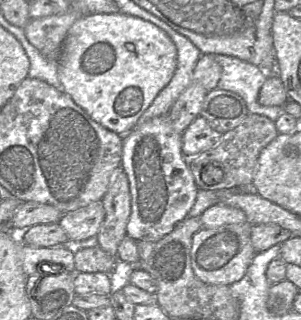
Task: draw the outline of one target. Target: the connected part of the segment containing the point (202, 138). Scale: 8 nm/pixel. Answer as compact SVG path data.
M199 115L182 134L182 152L187 159L192 158L217 145L221 136Z

